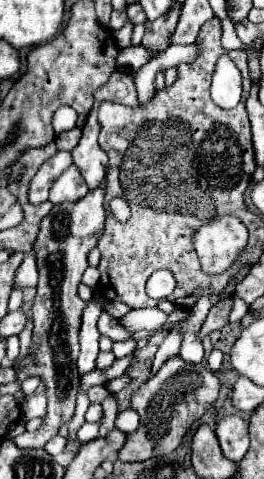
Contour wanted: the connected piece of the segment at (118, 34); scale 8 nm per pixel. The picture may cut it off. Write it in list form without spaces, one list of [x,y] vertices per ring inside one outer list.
[[[128,21],[120,31],[113,32],[113,36],[118,47],[129,47],[130,35],[132,35],[132,23],[130,23],[130,21]]]

